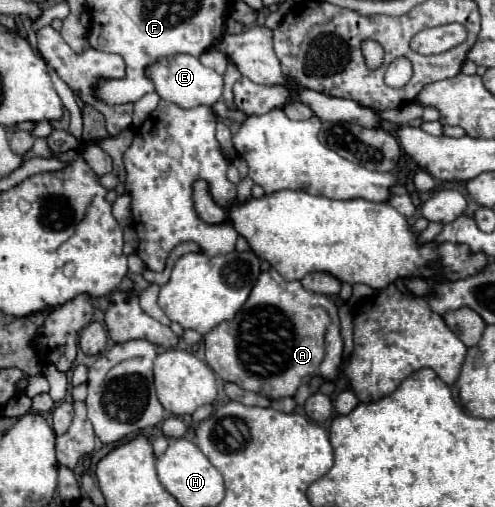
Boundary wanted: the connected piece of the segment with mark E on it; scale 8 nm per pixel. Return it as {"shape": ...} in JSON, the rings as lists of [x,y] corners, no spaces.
{"shape":[[[175,54],[167,58],[159,58],[145,70],[147,78],[151,78],[155,92],[167,100],[177,104],[179,108],[195,108],[195,106],[211,106],[221,98],[223,90],[223,76],[219,76],[213,68],[207,68],[199,62],[199,58],[189,56],[189,54]]]}

